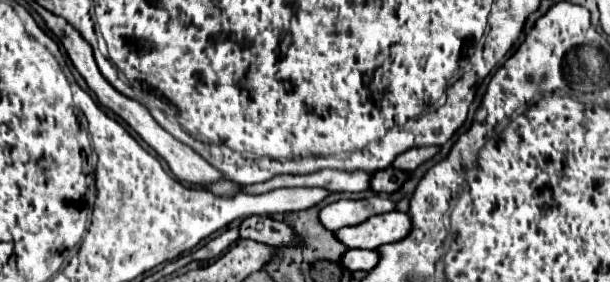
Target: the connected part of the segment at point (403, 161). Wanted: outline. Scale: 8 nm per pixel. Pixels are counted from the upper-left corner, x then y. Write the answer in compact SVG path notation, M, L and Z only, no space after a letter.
M417 147L417 149L407 149L405 153L397 155L397 159L393 161L393 167L395 167L395 169L401 169L401 171L413 171L413 169L417 169L423 161L431 159L437 151L439 151L439 147Z

